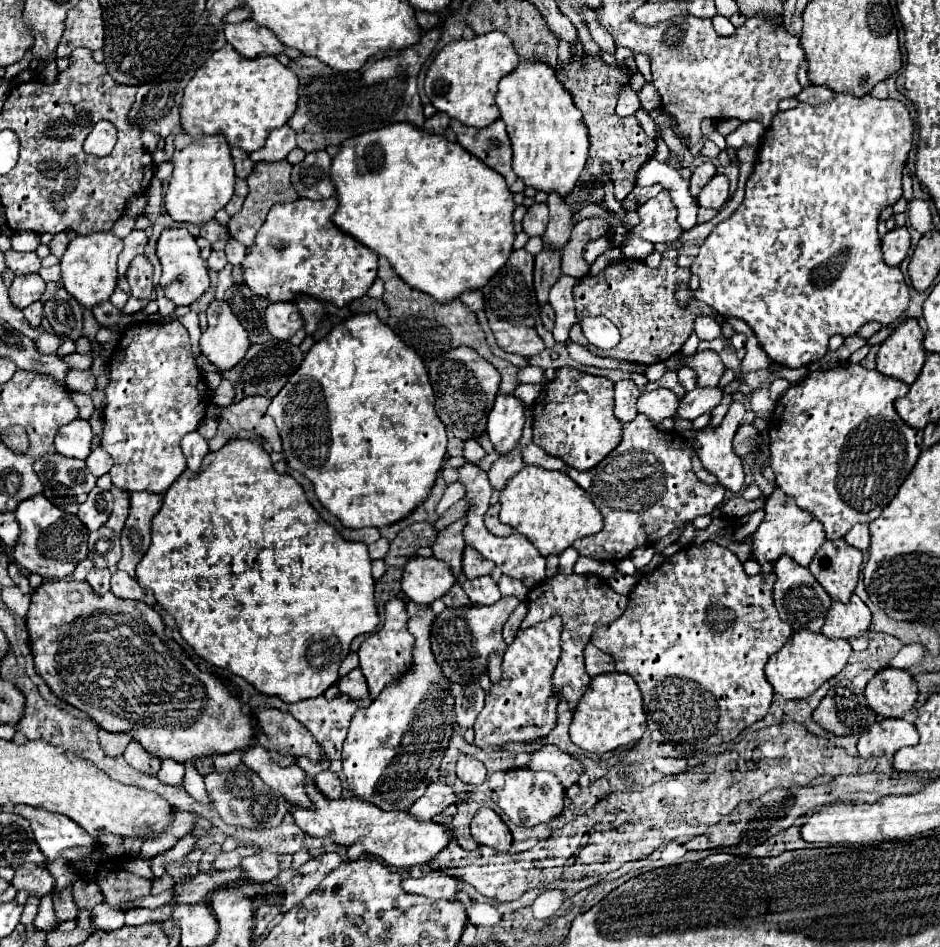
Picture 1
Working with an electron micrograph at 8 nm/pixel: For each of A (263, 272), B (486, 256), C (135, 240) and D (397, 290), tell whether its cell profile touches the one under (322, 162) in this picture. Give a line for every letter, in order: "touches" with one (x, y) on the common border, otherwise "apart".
A: touches (316, 200)
B: touches (330, 178)
C: apart
D: apart

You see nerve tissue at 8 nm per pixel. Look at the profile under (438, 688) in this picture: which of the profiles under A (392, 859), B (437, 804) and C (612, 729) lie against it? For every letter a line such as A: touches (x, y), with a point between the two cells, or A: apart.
A: touches (378, 806)
B: touches (422, 794)
C: apart

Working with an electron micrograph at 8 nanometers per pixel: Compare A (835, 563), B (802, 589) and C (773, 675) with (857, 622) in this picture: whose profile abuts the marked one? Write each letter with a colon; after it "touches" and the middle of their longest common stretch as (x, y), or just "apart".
A: touches (843, 601)
B: touches (825, 617)
C: touches (833, 639)

